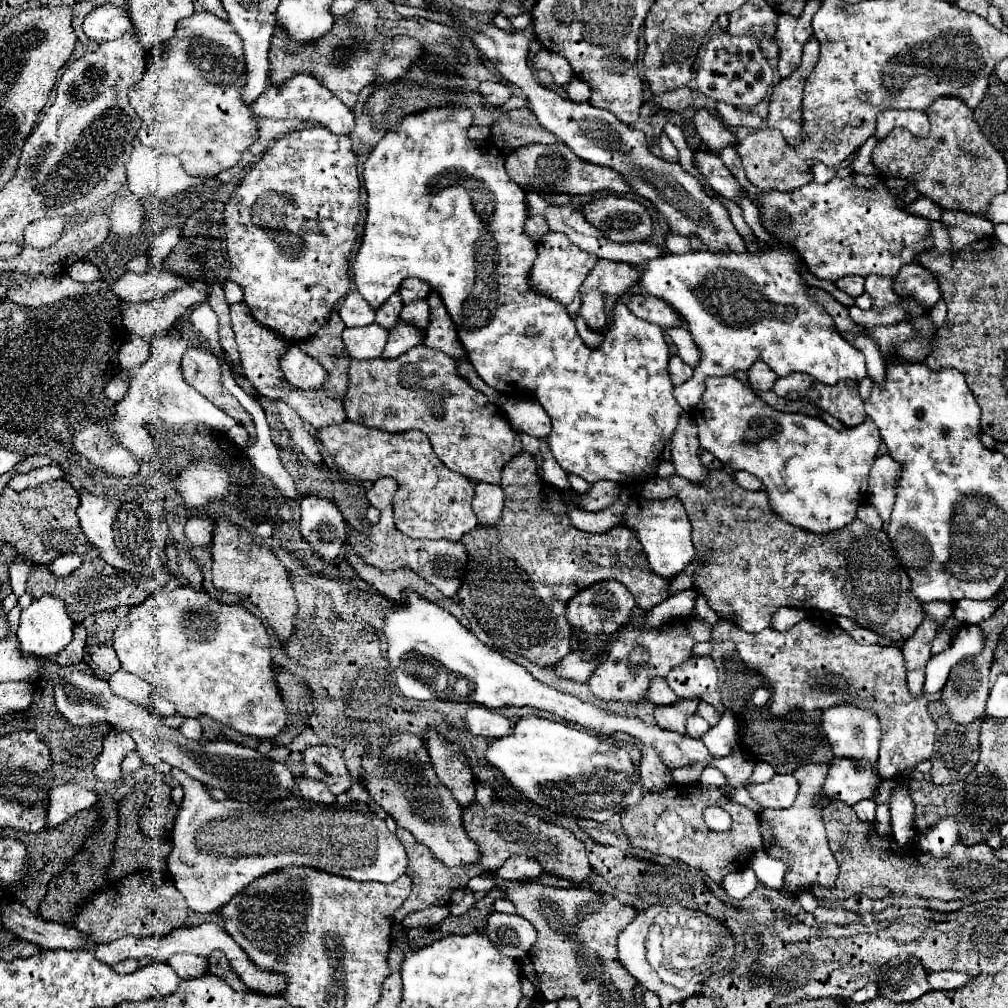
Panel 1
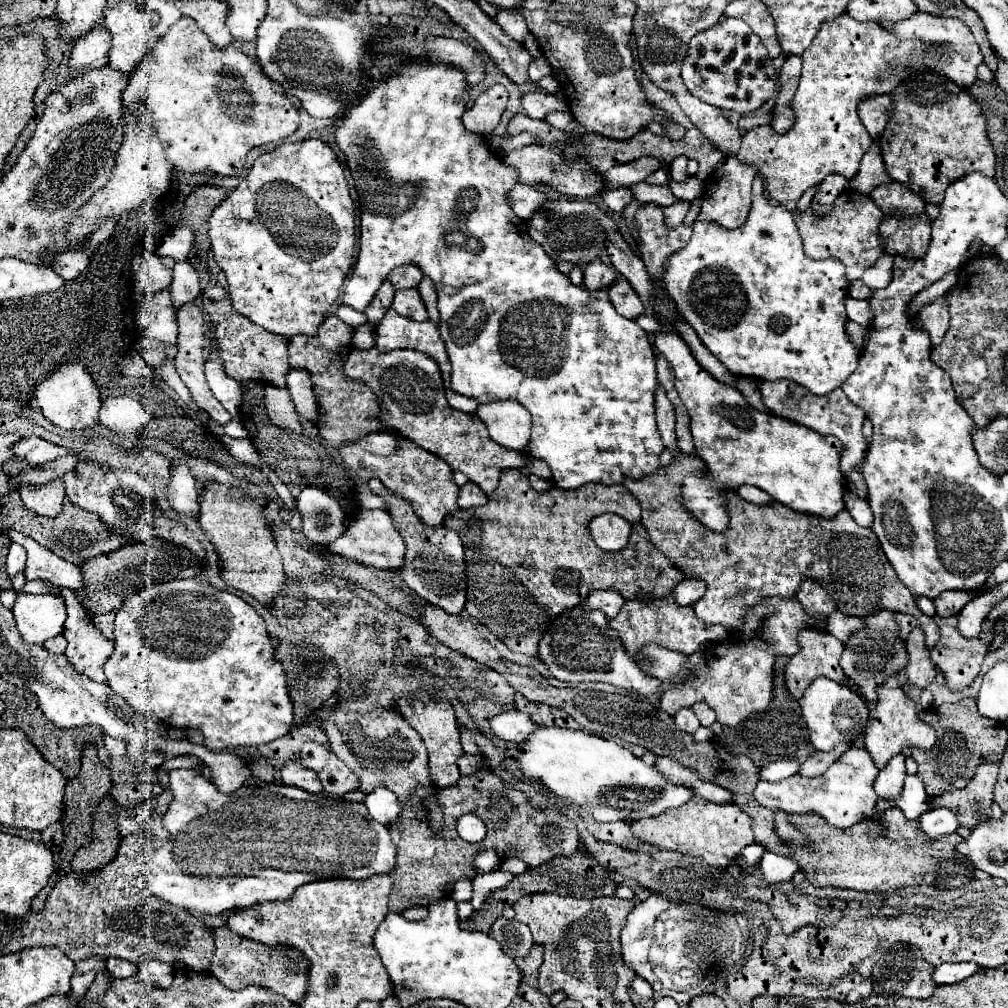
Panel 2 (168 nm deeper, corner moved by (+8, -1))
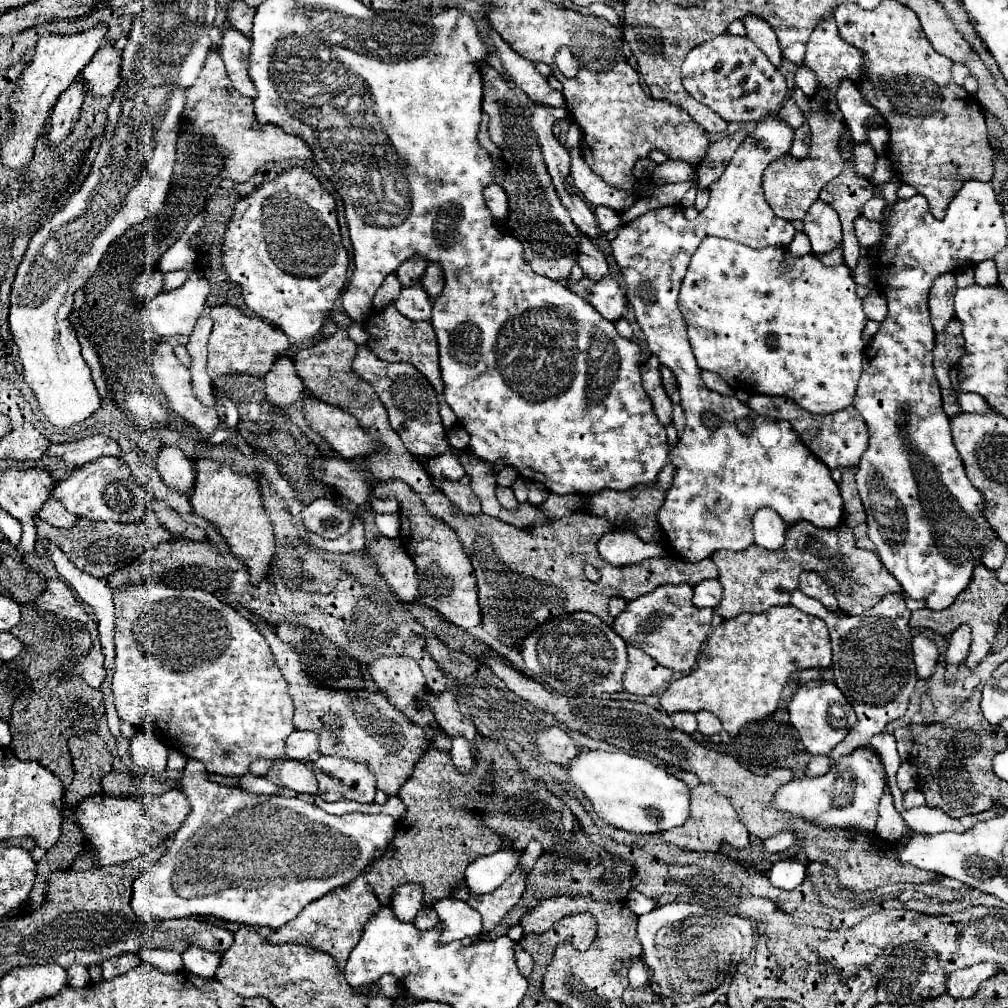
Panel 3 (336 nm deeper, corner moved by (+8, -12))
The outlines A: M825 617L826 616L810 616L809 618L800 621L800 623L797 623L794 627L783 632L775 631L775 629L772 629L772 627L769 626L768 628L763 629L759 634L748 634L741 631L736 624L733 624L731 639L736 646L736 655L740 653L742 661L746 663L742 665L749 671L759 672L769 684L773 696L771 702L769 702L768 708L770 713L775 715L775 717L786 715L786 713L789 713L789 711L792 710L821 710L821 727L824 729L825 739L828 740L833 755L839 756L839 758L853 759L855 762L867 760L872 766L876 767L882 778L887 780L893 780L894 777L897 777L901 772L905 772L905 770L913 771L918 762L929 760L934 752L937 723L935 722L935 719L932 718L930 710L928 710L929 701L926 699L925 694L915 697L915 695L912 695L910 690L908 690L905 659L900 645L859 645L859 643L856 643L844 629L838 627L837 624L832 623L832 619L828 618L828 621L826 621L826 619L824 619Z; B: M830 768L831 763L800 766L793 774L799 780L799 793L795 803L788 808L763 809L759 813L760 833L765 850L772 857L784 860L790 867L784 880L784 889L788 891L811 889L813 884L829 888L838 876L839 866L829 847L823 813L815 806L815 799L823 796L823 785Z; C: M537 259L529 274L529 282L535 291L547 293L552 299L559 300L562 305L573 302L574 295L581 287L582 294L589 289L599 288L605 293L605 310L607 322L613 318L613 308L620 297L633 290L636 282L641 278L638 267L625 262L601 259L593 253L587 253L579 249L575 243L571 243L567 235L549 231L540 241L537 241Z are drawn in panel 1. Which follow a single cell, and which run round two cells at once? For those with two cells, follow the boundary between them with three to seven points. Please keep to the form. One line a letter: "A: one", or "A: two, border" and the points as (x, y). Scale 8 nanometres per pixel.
A: two, border (821, 710), (834, 703), (848, 702), (869, 707), (874, 712), (881, 729), (875, 765)
B: one
C: two, border (599, 258), (585, 277), (581, 286)

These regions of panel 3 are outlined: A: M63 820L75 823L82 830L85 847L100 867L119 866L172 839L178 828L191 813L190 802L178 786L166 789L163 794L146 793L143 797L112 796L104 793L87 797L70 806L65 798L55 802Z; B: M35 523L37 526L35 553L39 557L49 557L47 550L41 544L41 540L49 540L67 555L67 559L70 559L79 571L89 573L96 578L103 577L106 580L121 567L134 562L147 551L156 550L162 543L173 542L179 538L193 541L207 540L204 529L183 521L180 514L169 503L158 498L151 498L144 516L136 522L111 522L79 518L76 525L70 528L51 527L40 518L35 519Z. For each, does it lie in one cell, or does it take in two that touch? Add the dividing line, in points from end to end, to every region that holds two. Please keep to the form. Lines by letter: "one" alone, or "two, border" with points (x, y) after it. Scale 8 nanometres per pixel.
A: one
B: two, border (149, 505), (155, 512), (156, 518), (178, 538)

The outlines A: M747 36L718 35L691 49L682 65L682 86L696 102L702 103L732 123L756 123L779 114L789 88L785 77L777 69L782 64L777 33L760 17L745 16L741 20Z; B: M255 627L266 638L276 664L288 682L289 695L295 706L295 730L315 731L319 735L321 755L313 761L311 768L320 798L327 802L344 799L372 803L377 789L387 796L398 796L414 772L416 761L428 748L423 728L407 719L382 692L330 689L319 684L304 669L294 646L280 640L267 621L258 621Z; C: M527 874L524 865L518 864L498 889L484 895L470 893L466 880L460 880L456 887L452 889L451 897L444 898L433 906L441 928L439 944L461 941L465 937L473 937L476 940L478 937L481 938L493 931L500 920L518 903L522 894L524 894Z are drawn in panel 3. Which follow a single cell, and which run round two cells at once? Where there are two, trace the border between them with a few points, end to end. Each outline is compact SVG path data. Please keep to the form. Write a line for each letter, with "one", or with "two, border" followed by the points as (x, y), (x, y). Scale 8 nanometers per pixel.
A: two, border (747, 35), (763, 52), (777, 67)
B: two, border (321, 754), (337, 755), (356, 761), (364, 761), (375, 777), (377, 788)
C: two, border (451, 897), (468, 902), (479, 913), (481, 916), (479, 936)

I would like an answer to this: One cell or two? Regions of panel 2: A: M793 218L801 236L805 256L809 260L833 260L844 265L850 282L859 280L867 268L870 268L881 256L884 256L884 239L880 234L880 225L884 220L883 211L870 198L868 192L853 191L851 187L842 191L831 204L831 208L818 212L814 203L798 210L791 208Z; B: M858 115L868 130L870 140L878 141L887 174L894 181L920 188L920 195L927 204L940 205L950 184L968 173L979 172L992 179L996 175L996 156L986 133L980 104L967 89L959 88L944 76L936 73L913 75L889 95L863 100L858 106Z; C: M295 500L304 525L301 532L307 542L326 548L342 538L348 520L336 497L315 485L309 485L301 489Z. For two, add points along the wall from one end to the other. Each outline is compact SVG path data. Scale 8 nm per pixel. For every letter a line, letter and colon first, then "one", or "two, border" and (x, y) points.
A: one
B: two, border (889, 94), (892, 102), (892, 111), (886, 126), (877, 140)
C: one

